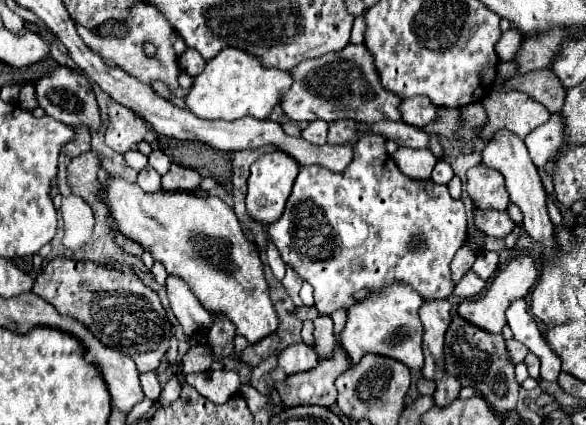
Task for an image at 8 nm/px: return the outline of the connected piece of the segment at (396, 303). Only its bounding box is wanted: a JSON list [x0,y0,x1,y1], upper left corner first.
[339,281,423,371]

